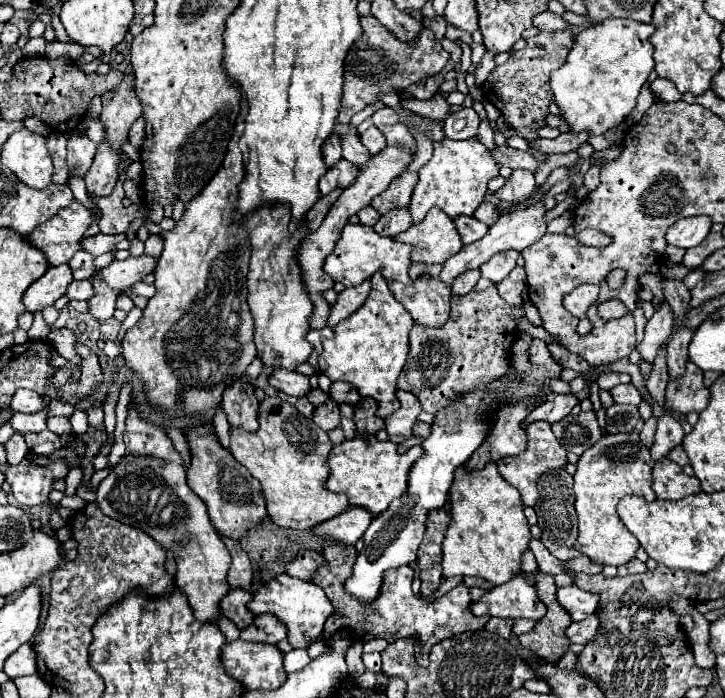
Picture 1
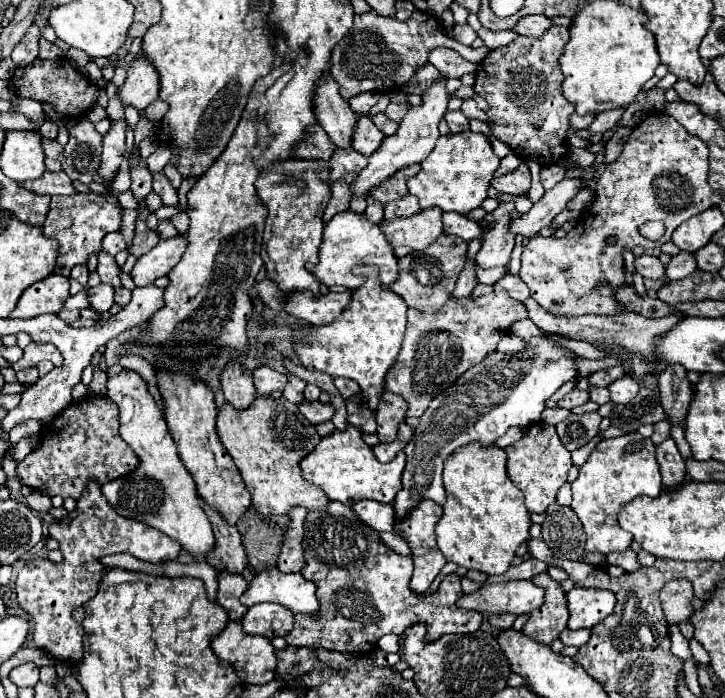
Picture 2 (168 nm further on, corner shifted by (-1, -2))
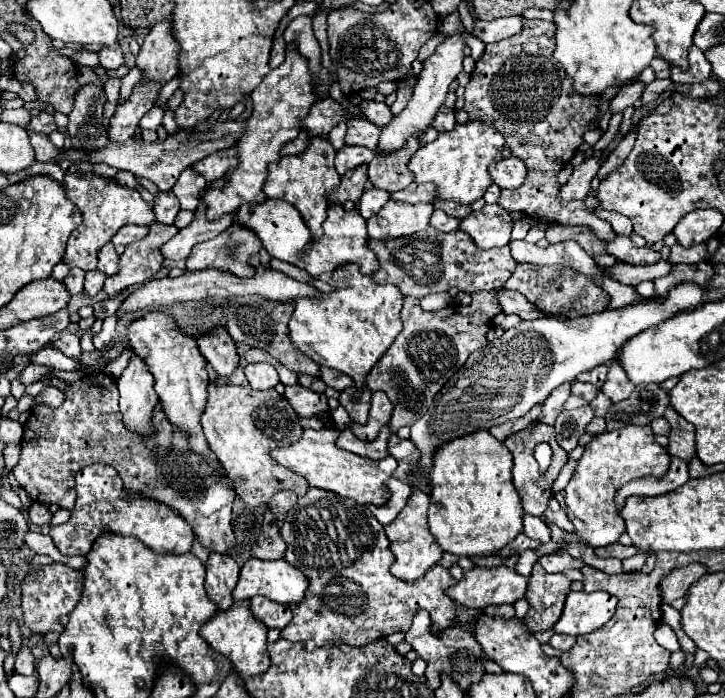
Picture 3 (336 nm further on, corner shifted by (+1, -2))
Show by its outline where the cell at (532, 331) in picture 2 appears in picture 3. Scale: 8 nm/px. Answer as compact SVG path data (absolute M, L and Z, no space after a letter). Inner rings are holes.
M497 314L497 316L493 318L493 324L495 324L495 326L501 326L503 330L513 328L513 326L517 326L519 322L521 322L521 318L517 318L515 314Z

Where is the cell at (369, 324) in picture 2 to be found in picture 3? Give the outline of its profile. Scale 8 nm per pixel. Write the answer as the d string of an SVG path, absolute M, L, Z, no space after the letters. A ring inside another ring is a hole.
M357 264L339 266L333 278L341 282L335 290L317 298L297 298L295 312L289 322L291 340L297 350L315 360L319 366L341 370L357 386L365 384L365 378L373 364L385 354L401 332L399 312L403 306L403 294L393 284L377 284L371 276L359 272Z

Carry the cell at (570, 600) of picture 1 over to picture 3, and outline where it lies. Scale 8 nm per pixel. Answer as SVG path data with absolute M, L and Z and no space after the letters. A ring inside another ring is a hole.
M569 592L565 608L557 624L553 626L555 634L589 634L601 628L615 614L617 598L605 592Z

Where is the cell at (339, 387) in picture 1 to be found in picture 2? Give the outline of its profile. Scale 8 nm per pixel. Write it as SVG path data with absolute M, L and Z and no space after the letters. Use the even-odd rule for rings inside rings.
M335 378L335 386L339 390L339 394L347 400L351 398L353 394L359 394L359 384L355 380L349 380L349 378Z

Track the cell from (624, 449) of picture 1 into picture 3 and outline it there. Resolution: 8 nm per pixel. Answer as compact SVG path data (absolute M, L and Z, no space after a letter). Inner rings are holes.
M625 426L613 432L603 432L595 436L579 458L573 476L565 488L565 502L569 520L575 524L577 534L593 548L609 546L619 540L625 532L623 518L615 510L613 496L629 480L655 476L661 478L671 464L667 448L655 442L651 426Z

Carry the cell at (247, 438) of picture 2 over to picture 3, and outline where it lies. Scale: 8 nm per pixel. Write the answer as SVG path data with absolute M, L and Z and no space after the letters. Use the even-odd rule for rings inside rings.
M209 384L207 404L201 416L201 426L211 452L223 464L229 476L233 476L235 492L251 508L269 502L277 490L293 490L297 496L305 494L309 484L305 478L285 466L273 462L269 450L293 444L303 428L299 426L297 412L275 390L253 390L249 386L223 386Z

